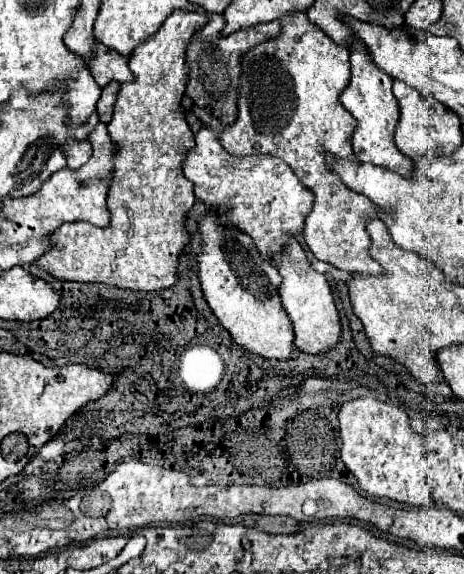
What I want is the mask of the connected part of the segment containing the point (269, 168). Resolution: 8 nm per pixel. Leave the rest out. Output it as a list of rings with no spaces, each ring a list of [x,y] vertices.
[[[193,106],[191,114],[199,118],[201,128],[195,132],[195,148],[189,150],[183,160],[183,172],[193,182],[195,196],[203,200],[207,208],[219,212],[221,224],[237,226],[241,232],[249,234],[261,256],[277,266],[277,258],[287,238],[303,230],[303,222],[313,208],[313,192],[299,182],[289,164],[275,156],[229,154],[219,144],[217,136],[229,126],[213,116],[211,108]]]

